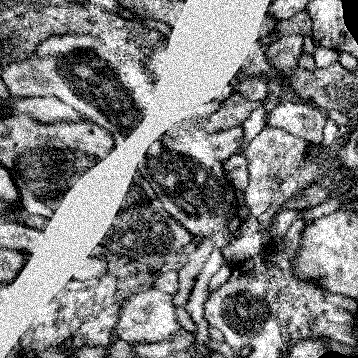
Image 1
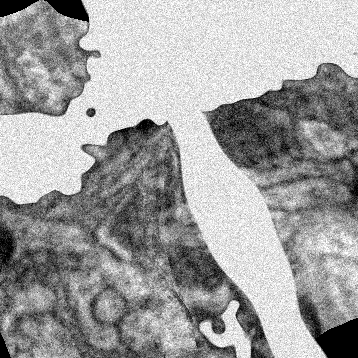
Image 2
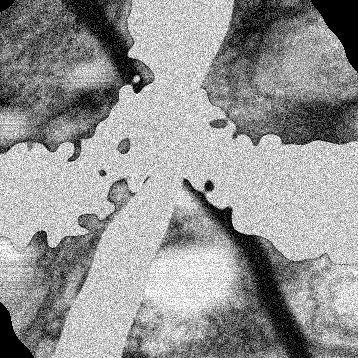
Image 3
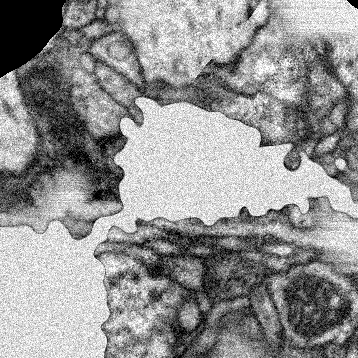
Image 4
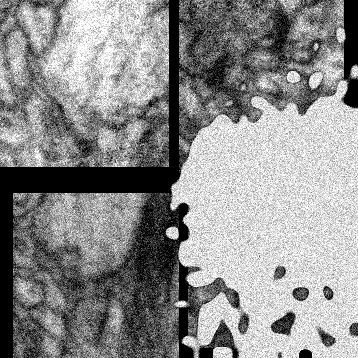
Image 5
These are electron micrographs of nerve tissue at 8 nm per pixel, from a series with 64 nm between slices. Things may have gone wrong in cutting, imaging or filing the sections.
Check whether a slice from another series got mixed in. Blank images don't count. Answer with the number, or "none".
none

